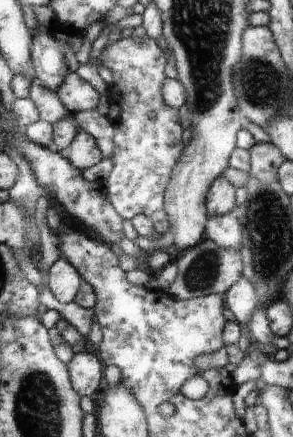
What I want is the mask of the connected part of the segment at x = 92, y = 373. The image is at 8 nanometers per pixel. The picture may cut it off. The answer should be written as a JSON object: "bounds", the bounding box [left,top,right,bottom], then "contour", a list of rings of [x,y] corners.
{"bounds":[67,352,102,397],"contour":[[[90,352],[74,354],[67,365],[70,368],[71,386],[80,397],[91,397],[102,382],[102,364]]]}

